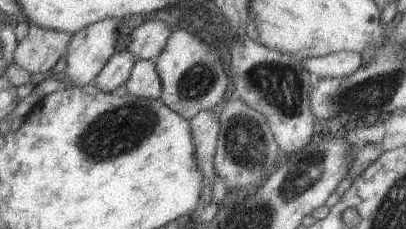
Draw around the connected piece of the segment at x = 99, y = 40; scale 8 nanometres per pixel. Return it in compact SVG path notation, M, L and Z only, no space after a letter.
M108 19L73 35L65 75L74 87L96 83L117 55L120 21L124 22L122 19Z

